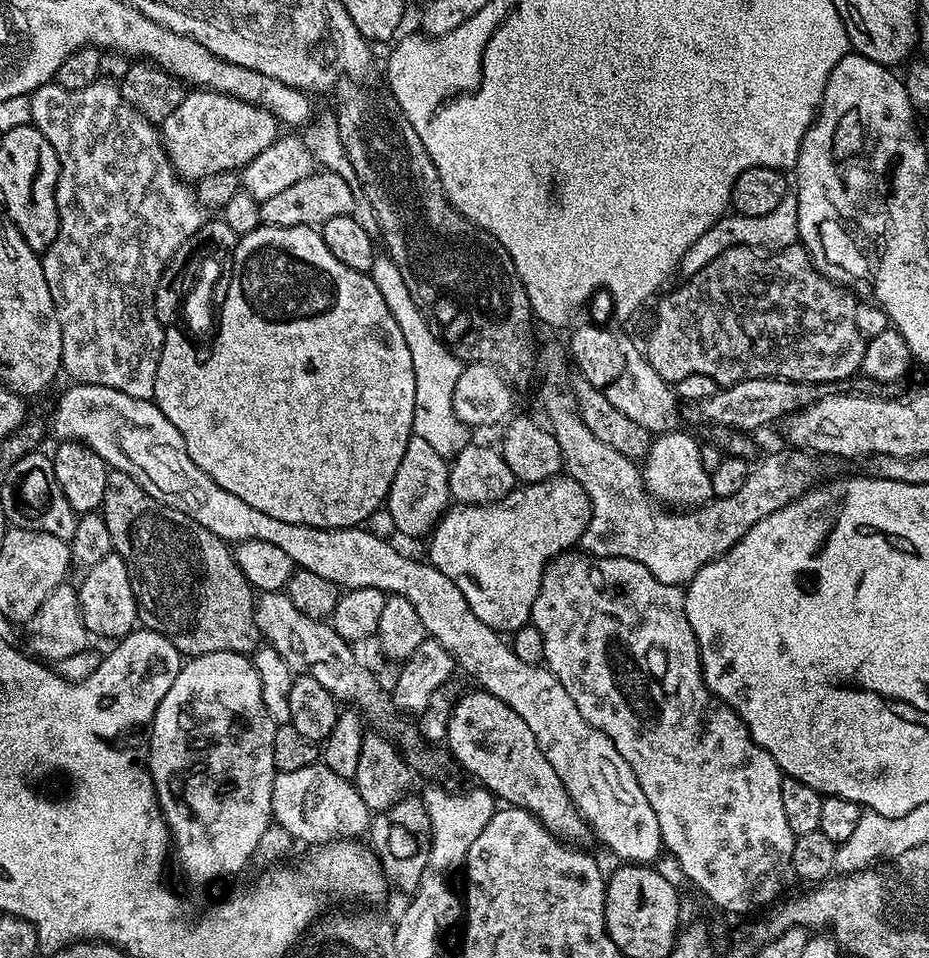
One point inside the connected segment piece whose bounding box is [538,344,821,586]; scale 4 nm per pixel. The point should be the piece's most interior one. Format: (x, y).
(626, 521)

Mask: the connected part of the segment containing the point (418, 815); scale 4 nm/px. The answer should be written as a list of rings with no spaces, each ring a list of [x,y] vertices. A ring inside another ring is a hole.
[[[409,794],[403,800],[397,802],[393,808],[387,812],[377,815],[370,824],[370,847],[380,860],[380,865],[384,871],[384,879],[389,885],[392,884],[400,892],[411,894],[418,890],[418,882],[422,882],[422,870],[426,870],[426,862],[430,862],[430,814],[423,799],[419,795]]]

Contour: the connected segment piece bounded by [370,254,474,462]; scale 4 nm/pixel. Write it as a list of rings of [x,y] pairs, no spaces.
[[[387,254],[376,255],[370,275],[374,286],[378,286],[379,292],[382,293],[382,298],[386,301],[390,314],[394,314],[394,322],[398,322],[398,330],[402,330],[402,338],[405,340],[407,348],[410,349],[410,359],[414,362],[414,422],[412,423],[412,431],[418,438],[427,442],[442,459],[450,462],[455,456],[462,454],[462,450],[466,450],[466,446],[473,443],[474,440],[473,429],[463,424],[454,414],[454,388],[465,365],[457,353],[452,352],[440,341],[433,325],[431,323],[428,325],[428,320],[423,316],[425,313],[421,306],[416,304],[414,298],[411,297],[410,290],[406,288],[401,271]]]

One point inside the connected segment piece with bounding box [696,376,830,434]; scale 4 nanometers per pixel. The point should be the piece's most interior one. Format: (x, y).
(746, 406)

